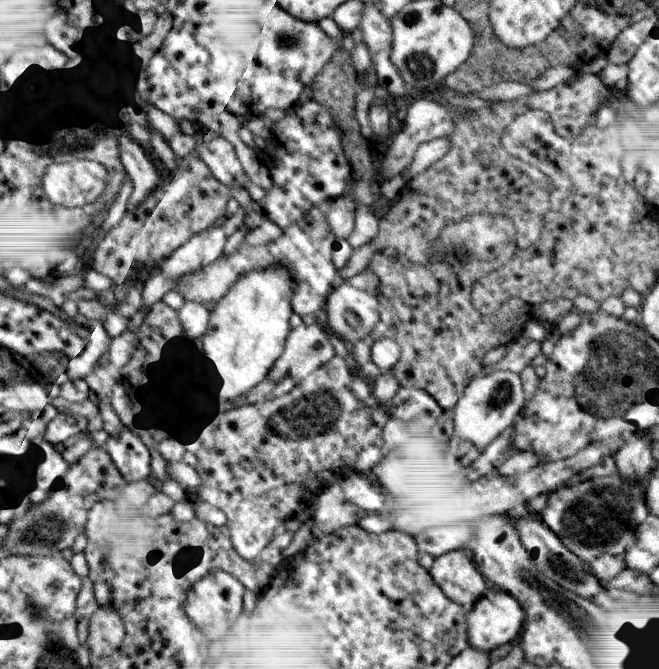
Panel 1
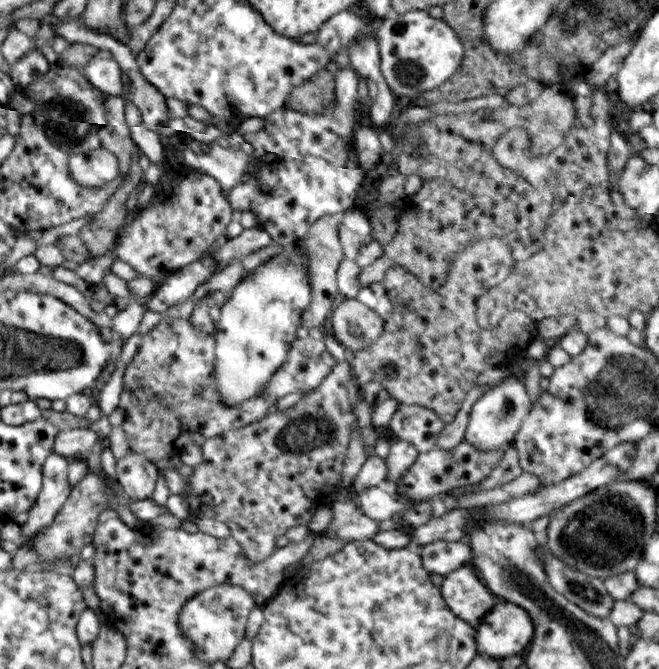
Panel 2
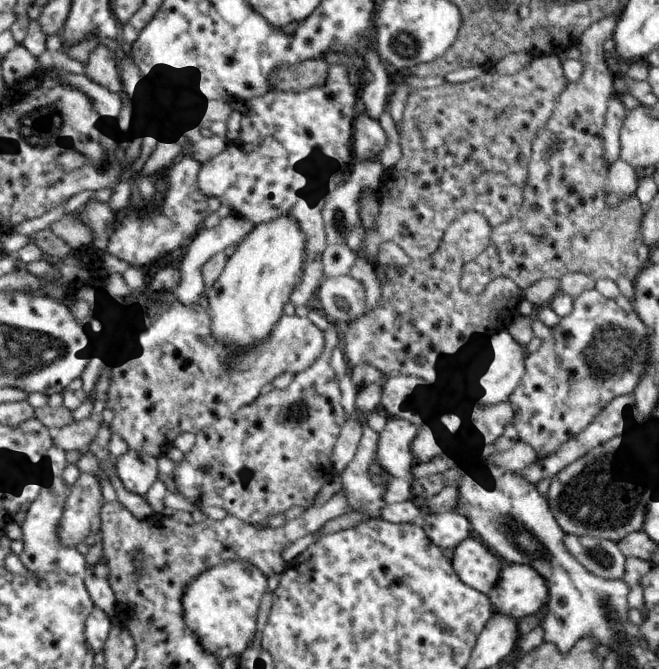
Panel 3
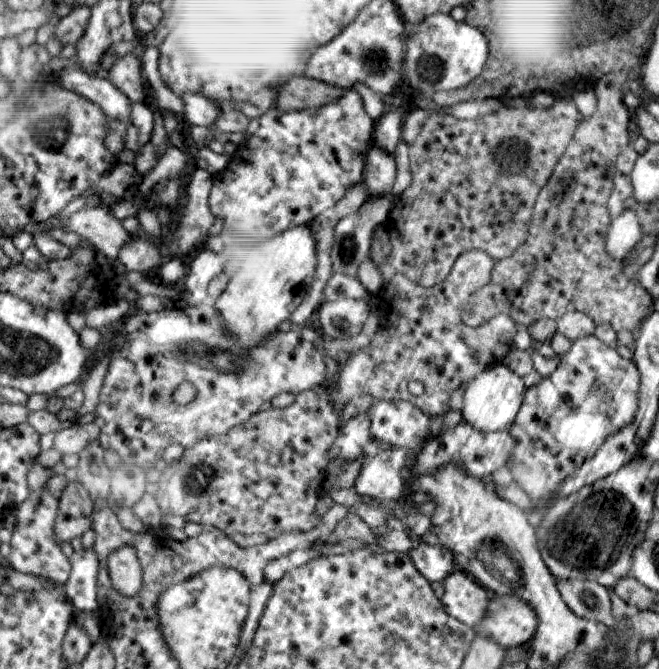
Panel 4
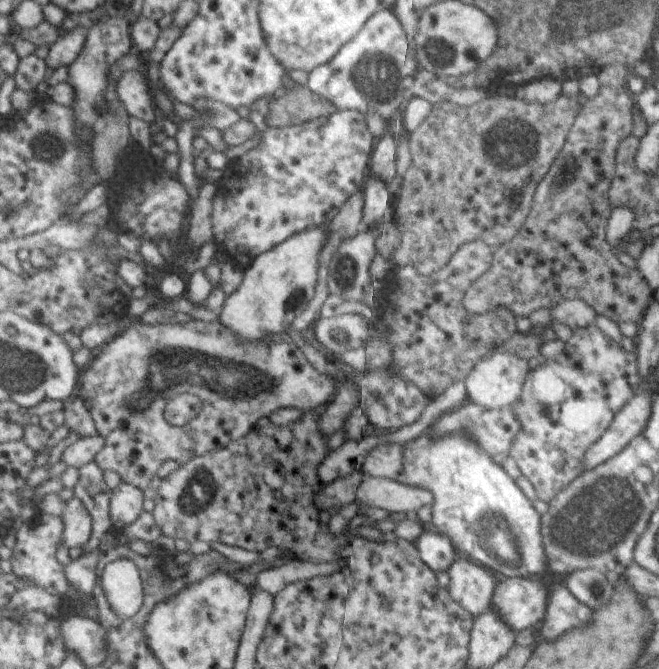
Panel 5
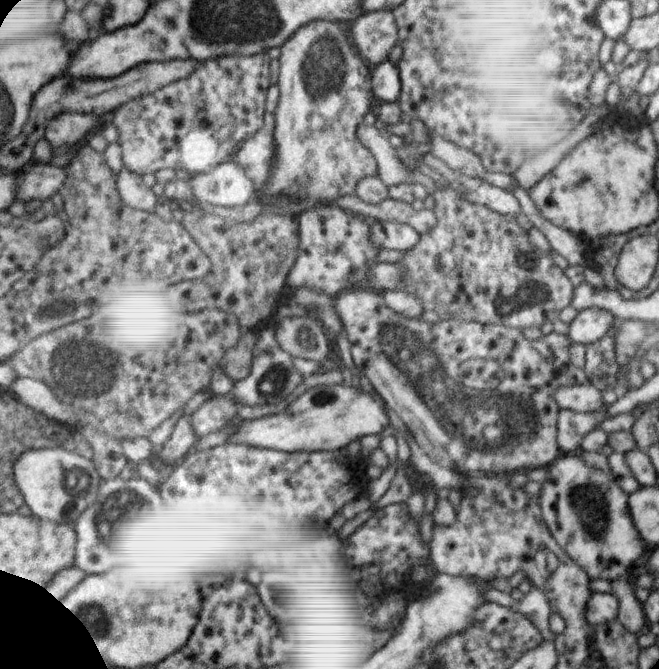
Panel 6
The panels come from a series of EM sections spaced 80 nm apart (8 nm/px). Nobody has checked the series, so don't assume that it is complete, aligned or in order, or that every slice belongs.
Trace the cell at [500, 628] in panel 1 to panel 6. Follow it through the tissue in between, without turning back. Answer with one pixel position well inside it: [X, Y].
[239, 9]

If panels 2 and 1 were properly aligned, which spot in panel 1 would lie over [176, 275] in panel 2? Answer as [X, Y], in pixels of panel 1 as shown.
[173, 261]

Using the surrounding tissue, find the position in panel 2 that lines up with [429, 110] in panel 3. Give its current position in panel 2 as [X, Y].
[433, 138]

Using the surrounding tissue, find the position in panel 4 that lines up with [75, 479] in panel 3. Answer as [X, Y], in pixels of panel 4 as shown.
[65, 483]

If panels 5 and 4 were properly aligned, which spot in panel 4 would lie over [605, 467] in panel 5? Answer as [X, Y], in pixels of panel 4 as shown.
[603, 482]

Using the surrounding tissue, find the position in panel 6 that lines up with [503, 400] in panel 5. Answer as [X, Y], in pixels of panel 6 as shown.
[240, 168]

